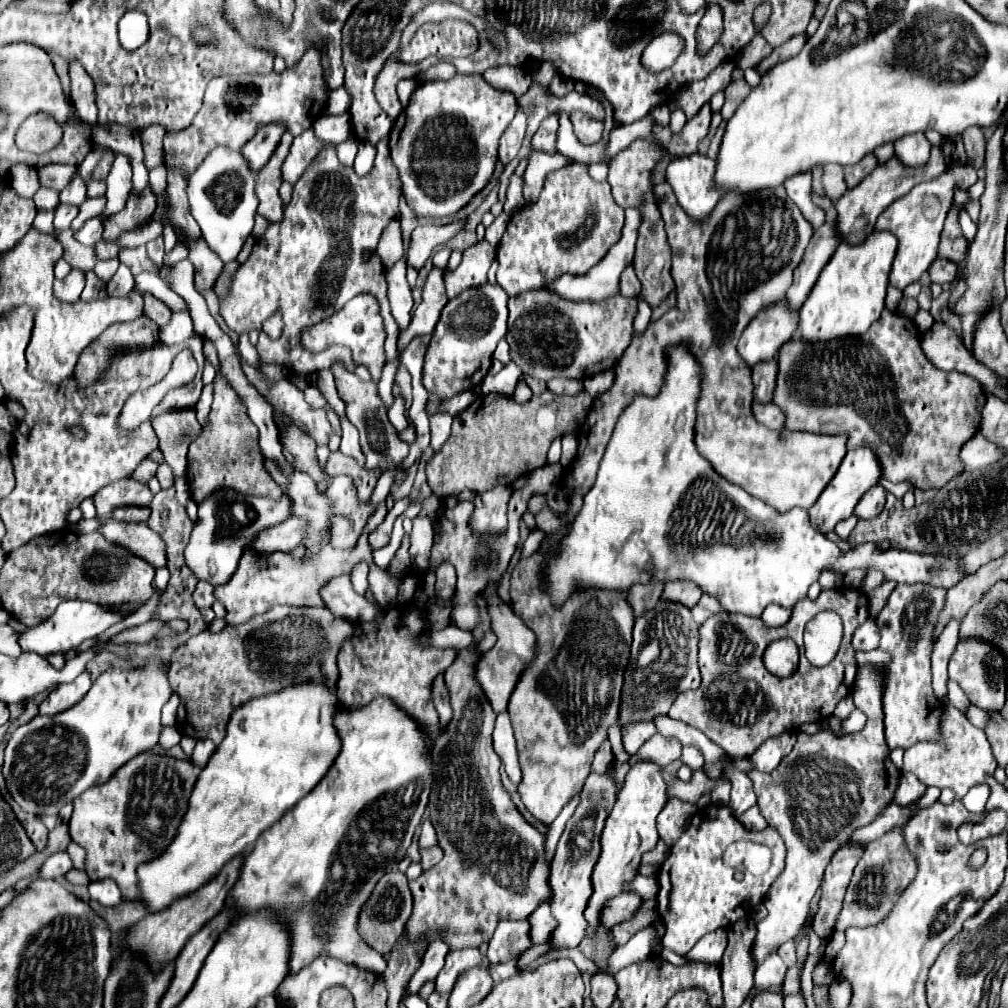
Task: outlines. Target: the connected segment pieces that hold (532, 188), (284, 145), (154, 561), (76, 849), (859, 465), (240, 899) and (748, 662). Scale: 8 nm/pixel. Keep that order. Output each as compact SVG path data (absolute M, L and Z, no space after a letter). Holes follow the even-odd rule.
M532 153L527 169L523 175L523 197L527 204L537 201L545 181L545 177L553 170L560 169L572 162L573 159L561 154L549 155L547 153Z
M285 133L285 137L281 137L273 157L267 161L267 165L257 173L257 214L271 219L271 221L279 221L283 218L284 204L281 203L279 197L279 185L281 185L281 163L285 161L289 147L293 143L293 135Z
M107 519L107 523L99 529L107 541L115 545L125 545L137 557L149 561L153 567L165 567L165 543L146 522L125 522Z
M69 843L67 853L69 853L69 857L73 859L73 867L85 871L85 855L87 855L85 849L83 849L81 845L77 845L77 843Z
M855 449L855 451L847 451L843 463L839 465L835 477L829 481L829 485L825 487L825 491L821 493L821 497L817 499L817 503L813 505L813 509L809 509L809 519L813 529L817 529L819 533L829 533L835 529L835 525L847 517L853 515L853 509L857 505L857 501L863 497L863 493L867 489L871 489L873 485L879 483L881 477L881 469L879 463L875 459L875 455L871 453L871 449Z
M377 697L357 711L341 709L333 719L341 739L341 753L333 761L331 771L307 797L257 839L253 851L243 857L239 879L231 887L225 903L225 907L237 911L231 923L237 923L243 915L257 909L273 909L287 921L291 927L287 975L301 971L317 957L333 957L375 973L385 971L385 959L365 943L357 921L377 879L381 879L387 869L395 869L405 857L431 791L431 769L425 759L429 741L421 735L419 725L393 701Z
M841 587L841 589L831 589L831 591L821 591L819 597L815 601L811 599L801 599L795 607L793 607L793 613L791 613L791 619L783 625L783 627L767 627L759 617L749 617L749 615L743 615L743 613L729 613L729 611L721 611L721 613L715 613L713 617L709 617L709 621L705 621L705 625L699 627L699 671L701 671L701 687L699 689L687 689L687 691L681 691L679 695L703 695L705 697L705 703L707 703L707 711L675 711L675 701L669 709L669 717L673 719L681 719L683 723L691 725L691 727L697 727L701 729L713 743L721 745L733 759L745 759L749 757L757 745L761 745L765 739L769 737L775 737L775 735L781 735L781 733L787 733L787 731L795 731L799 729L801 725L805 723L815 723L819 721L821 717L827 719L835 705L851 693L851 687L853 687L853 681L855 681L855 673L857 673L857 663L855 663L855 649L851 645L851 635L855 631L857 625L861 625L865 619L869 617L869 601L867 597L863 597L861 591L855 591L855 589L847 589L847 587ZM819 611L835 611L837 615L841 615L841 621L843 621L843 641L841 641L841 647L833 659L833 663L825 665L825 667L815 667L807 661L805 657L805 651L803 651L803 629L805 629L805 623L817 615ZM781 637L789 637L793 639L799 649L801 649L801 663L799 663L799 669L791 675L791 677L775 677L773 673L769 673L761 661L761 655L765 651L765 647L775 641L775 639L781 639ZM735 705L741 705L741 711L713 711L713 707L735 707Z

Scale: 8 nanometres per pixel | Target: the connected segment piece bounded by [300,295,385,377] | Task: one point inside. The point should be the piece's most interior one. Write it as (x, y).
(358, 325)

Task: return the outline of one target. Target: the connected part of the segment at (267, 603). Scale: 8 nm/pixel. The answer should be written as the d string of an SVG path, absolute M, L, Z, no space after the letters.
M245 549L233 577L225 585L217 585L213 595L221 601L227 609L227 623L239 625L247 623L255 615L263 615L275 605L295 605L295 607L309 607L319 605L323 607L323 599L317 593L319 587L325 585L327 579L319 577L305 577L305 569L275 569L275 553L261 555L253 553L253 549Z

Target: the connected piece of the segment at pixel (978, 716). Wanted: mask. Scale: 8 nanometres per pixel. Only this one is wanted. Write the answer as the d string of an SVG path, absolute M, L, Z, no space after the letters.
M971 705L971 709L967 711L967 719L969 719L975 727L985 729L987 723L991 721L991 711L985 711L985 709L979 709L979 707Z

